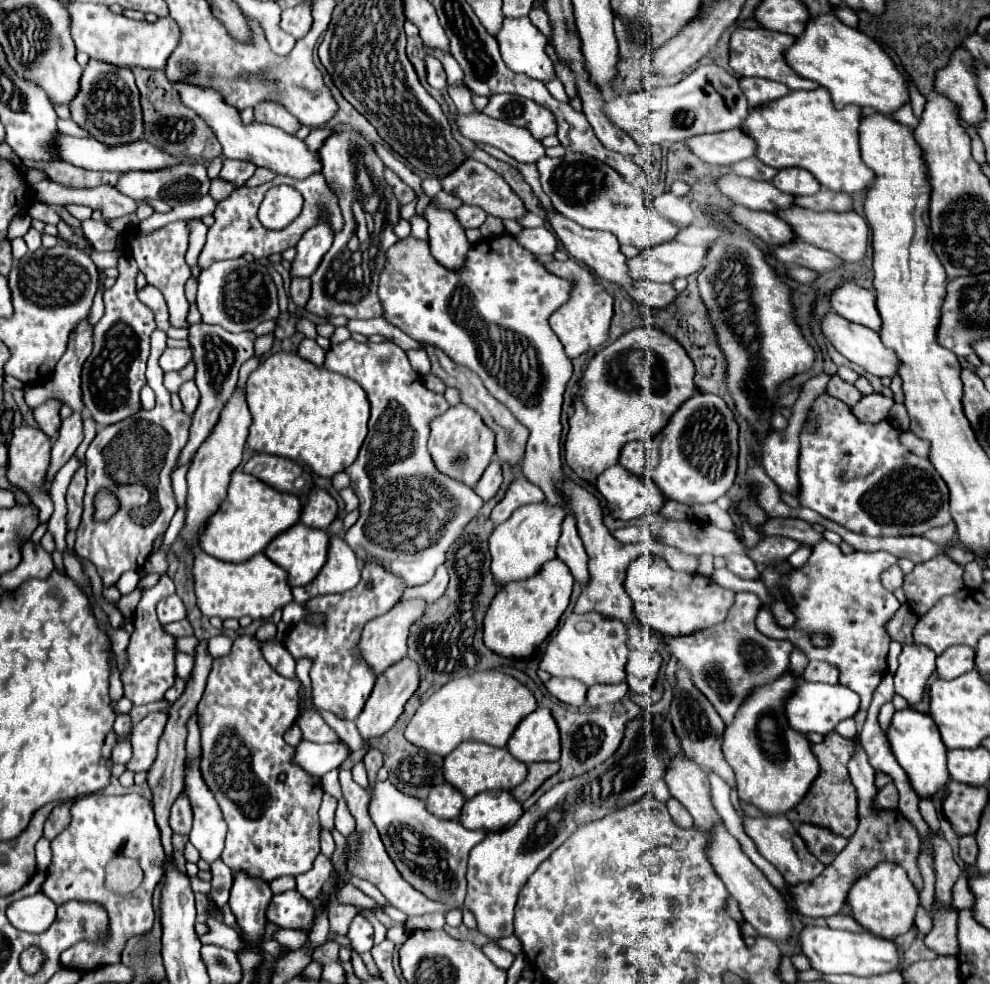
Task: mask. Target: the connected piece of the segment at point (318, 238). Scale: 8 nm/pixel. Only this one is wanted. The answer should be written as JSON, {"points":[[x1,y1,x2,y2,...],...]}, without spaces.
{"points":[[321,218,321,222,315,224,315,228,307,230,303,238,297,242,297,254,289,270,291,278,309,278,317,270,325,252,329,250,331,240,333,232,331,228,327,228,325,218]]}

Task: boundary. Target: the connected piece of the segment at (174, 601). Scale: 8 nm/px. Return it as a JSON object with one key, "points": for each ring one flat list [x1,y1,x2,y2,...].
{"points":[[177,594,169,596,169,598,163,598,159,604,157,604,157,618,161,624,169,624,169,622,175,622,175,620,183,620,187,616,185,612,185,606,181,602,181,598]]}

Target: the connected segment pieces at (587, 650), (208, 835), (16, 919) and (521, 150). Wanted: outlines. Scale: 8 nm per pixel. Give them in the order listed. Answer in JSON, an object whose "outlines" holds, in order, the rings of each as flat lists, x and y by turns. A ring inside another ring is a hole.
{"outlines":[[[571,612,565,624,549,640,539,666,551,676,571,676,583,680,583,684,587,686,617,684,625,680,625,664,629,658,627,640,627,626,621,620,607,618,599,612]],[[195,760,195,764,185,770,185,788,187,788,187,794,191,796,193,814,195,814,191,844,199,850,201,858,211,864,221,856,225,848,227,824,215,798,203,784,199,760]],[[39,892,35,896,13,902,7,908,7,918,11,920,11,924,17,930,41,934,53,924,55,910,57,910,57,906,53,904,53,900]],[[483,112,457,114,455,124,465,138,491,144,515,158,517,162,533,162,545,156,543,144,539,140,531,140,531,136,523,132,523,128,503,124,503,120,489,118]]]}

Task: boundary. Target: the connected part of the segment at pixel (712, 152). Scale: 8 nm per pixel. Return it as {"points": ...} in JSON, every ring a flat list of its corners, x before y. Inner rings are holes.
{"points":[[739,128,693,136,685,144,699,160,717,166,731,166,755,154,755,142,749,136,743,136]]}

